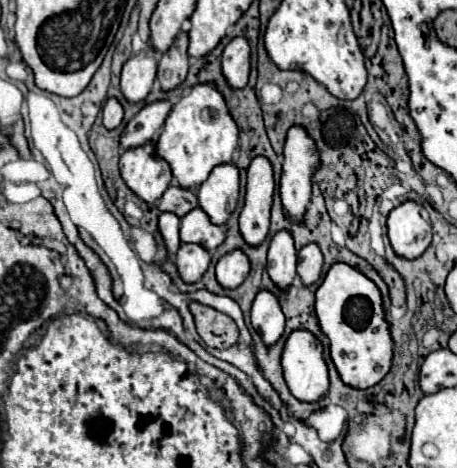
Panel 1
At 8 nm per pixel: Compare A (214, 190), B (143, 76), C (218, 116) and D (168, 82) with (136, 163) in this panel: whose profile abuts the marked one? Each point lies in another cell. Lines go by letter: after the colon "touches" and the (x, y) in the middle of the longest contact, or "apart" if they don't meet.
A: apart
B: apart
C: touches (163, 161)
D: apart

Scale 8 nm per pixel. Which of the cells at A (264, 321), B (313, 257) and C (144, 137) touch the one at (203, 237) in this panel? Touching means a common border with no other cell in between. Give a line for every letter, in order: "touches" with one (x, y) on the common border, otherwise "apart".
A: apart
B: apart
C: apart

